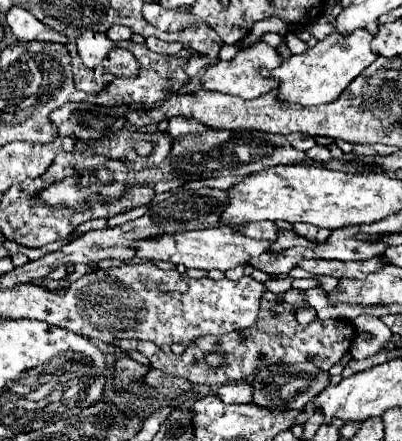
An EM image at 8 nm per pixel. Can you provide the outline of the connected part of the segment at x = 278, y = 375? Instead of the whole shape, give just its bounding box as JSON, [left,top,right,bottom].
[249,362,331,410]

